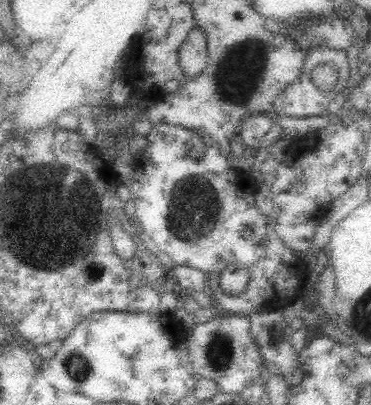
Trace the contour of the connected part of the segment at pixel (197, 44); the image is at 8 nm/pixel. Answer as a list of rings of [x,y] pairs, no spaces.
[[[195,26],[181,43],[178,52],[178,65],[188,80],[198,76],[206,68],[207,54],[206,33]]]

